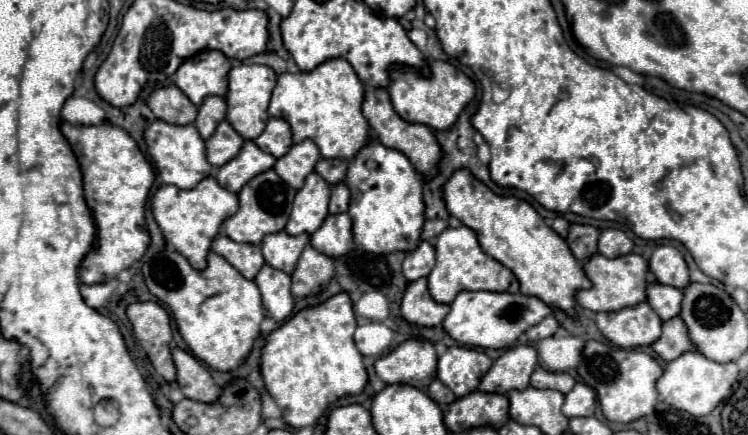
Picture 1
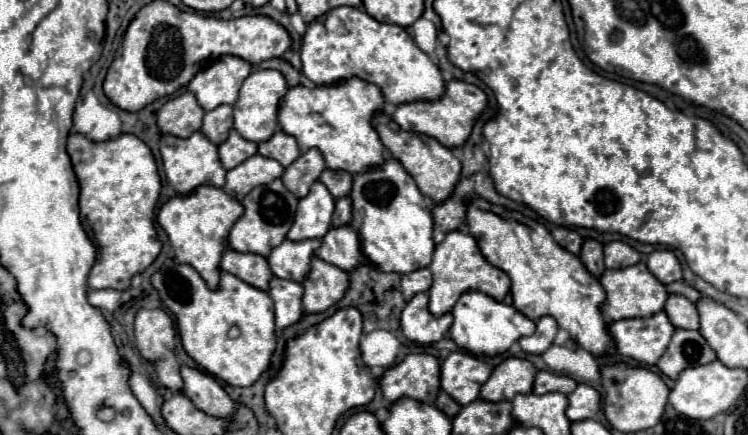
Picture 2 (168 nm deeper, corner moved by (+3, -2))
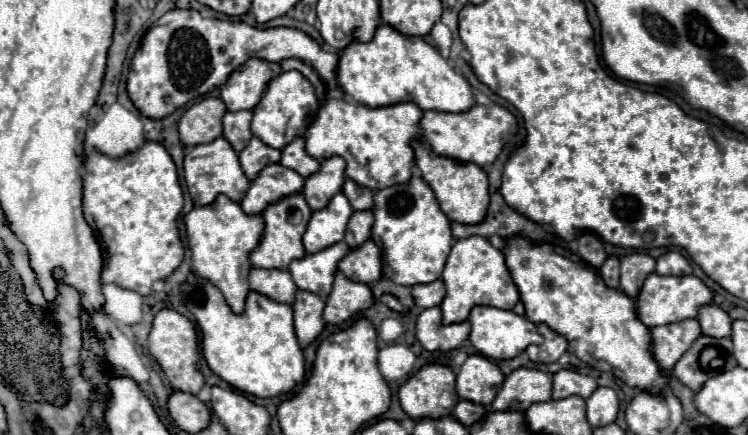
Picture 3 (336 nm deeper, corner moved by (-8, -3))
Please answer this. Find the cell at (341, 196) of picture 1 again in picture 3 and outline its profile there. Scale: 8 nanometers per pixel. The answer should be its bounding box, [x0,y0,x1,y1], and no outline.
[344,210,372,248]

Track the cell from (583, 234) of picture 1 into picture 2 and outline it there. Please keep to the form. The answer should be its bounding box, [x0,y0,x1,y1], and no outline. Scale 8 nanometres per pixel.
[579,239,605,277]

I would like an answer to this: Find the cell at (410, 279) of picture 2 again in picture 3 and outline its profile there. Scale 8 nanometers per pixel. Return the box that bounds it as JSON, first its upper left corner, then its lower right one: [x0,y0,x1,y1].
[412,280,446,308]

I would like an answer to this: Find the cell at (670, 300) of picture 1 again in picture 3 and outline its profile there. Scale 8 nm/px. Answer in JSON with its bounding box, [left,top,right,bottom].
[696,304,732,338]

